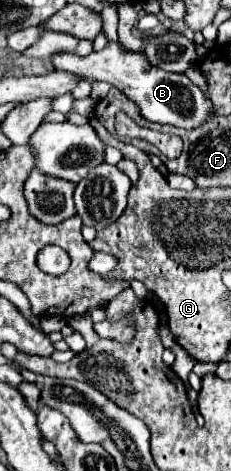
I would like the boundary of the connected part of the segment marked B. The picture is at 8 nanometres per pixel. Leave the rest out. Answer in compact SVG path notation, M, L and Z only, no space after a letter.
M108 42L104 50L92 52L88 56L76 56L74 52L56 52L56 56L52 56L52 66L56 70L82 74L90 82L104 81L116 86L138 104L140 114L150 122L194 128L204 124L206 116L212 112L212 102L202 96L202 90L186 74L174 74L152 66L144 52L126 52L118 42Z

